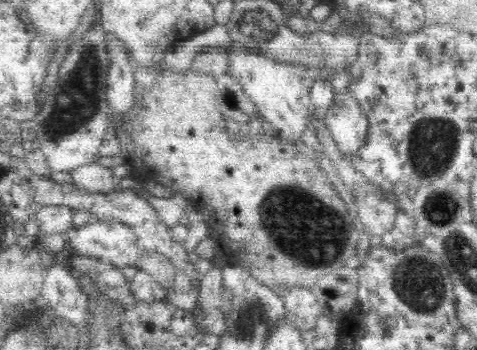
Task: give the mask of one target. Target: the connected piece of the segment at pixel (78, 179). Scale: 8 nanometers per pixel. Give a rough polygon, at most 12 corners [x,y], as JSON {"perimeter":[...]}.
{"perimeter":[[97,162],[77,167],[74,185],[91,193],[122,187],[111,169]]}

